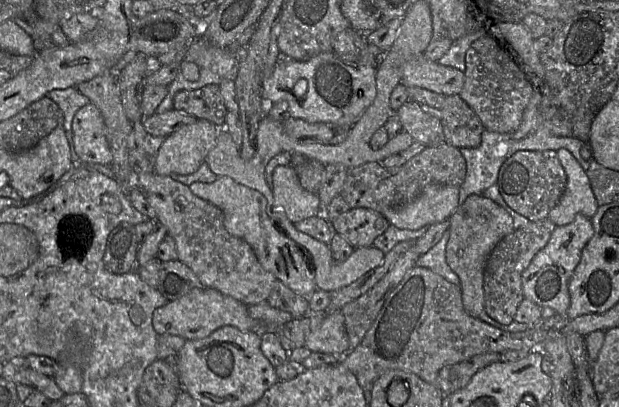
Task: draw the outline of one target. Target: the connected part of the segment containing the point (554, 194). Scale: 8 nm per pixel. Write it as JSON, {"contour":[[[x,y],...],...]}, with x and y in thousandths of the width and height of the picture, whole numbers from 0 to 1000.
{"contour":[[[837,371],[808,410],[801,447],[816,499],[856,543],[884,536],[890,514],[910,479],[916,432],[900,371]]]}

